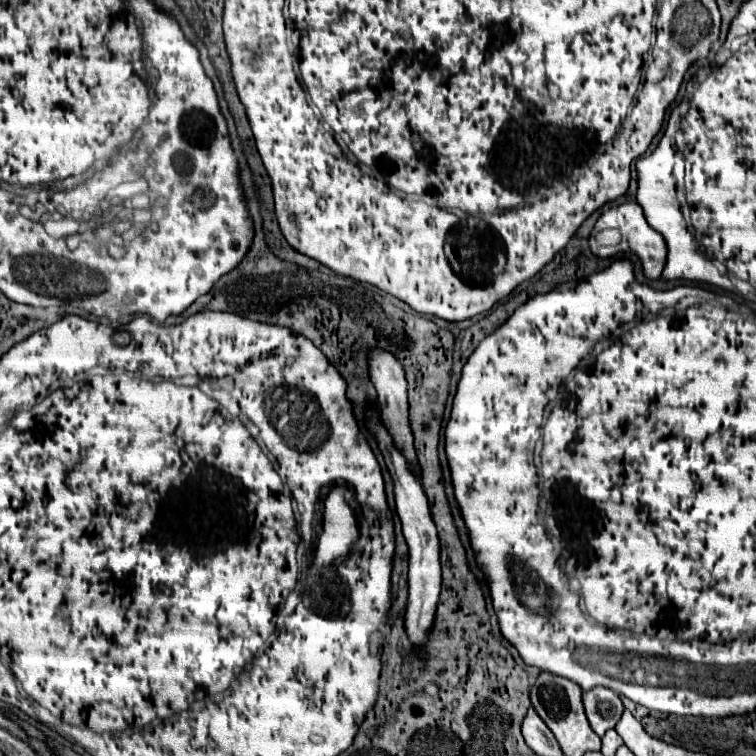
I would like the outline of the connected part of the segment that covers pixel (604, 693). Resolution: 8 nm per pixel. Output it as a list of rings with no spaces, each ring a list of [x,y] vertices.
[[[597,686],[585,692],[583,706],[585,706],[585,714],[587,714],[591,728],[599,736],[603,736],[609,728],[615,728],[615,724],[619,722],[623,714],[621,698],[613,690],[603,688],[603,686]]]

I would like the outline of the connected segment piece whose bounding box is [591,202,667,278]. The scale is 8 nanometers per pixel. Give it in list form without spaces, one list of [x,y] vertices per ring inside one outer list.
[[[625,202],[621,206],[613,206],[613,208],[607,208],[601,218],[597,220],[595,224],[595,230],[593,230],[593,236],[605,228],[617,228],[621,230],[623,234],[623,240],[621,244],[617,246],[591,246],[593,254],[601,256],[601,258],[609,258],[609,256],[615,256],[617,252],[627,252],[627,248],[631,252],[635,252],[639,258],[641,258],[641,264],[643,264],[643,272],[647,278],[659,278],[661,272],[663,272],[663,266],[665,266],[665,258],[667,258],[667,246],[665,246],[665,238],[661,238],[661,234],[657,234],[657,230],[653,230],[647,220],[645,220],[645,214],[641,210],[641,206],[637,202]]]

